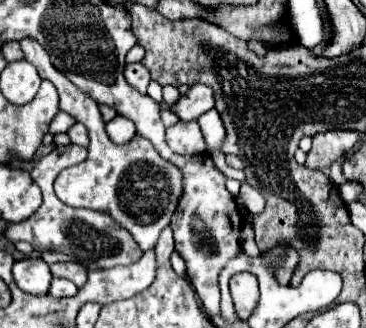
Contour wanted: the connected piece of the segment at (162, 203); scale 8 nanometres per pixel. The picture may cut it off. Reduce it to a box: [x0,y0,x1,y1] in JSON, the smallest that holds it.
[21,38,183,252]

